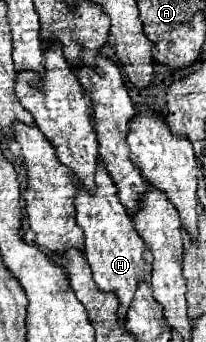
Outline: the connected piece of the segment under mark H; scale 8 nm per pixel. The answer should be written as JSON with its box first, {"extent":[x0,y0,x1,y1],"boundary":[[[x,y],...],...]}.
{"extent":[74,162,152,324],"boundary":[[[100,162],[96,170],[96,194],[92,196],[88,190],[78,188],[74,204],[76,204],[76,222],[86,236],[84,254],[90,264],[92,278],[100,292],[112,292],[118,296],[118,302],[120,302],[118,320],[122,324],[138,284],[150,280],[152,252],[144,246],[144,240],[138,236],[132,224],[132,218],[128,216],[126,208],[120,204],[116,186],[112,178],[106,174],[104,162]]]}

